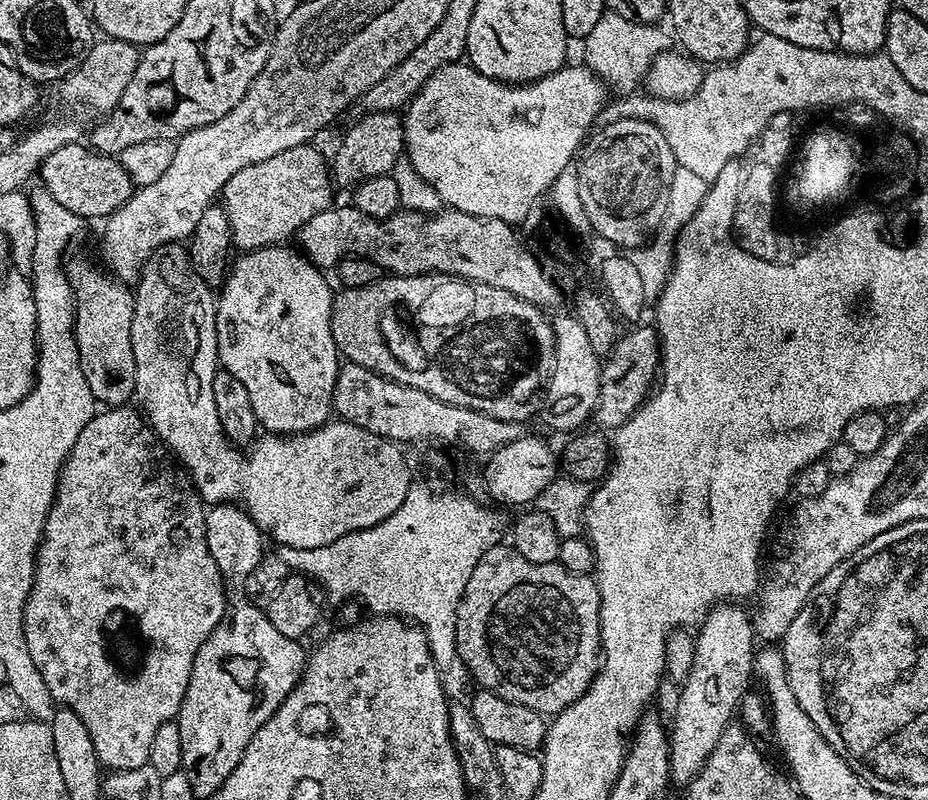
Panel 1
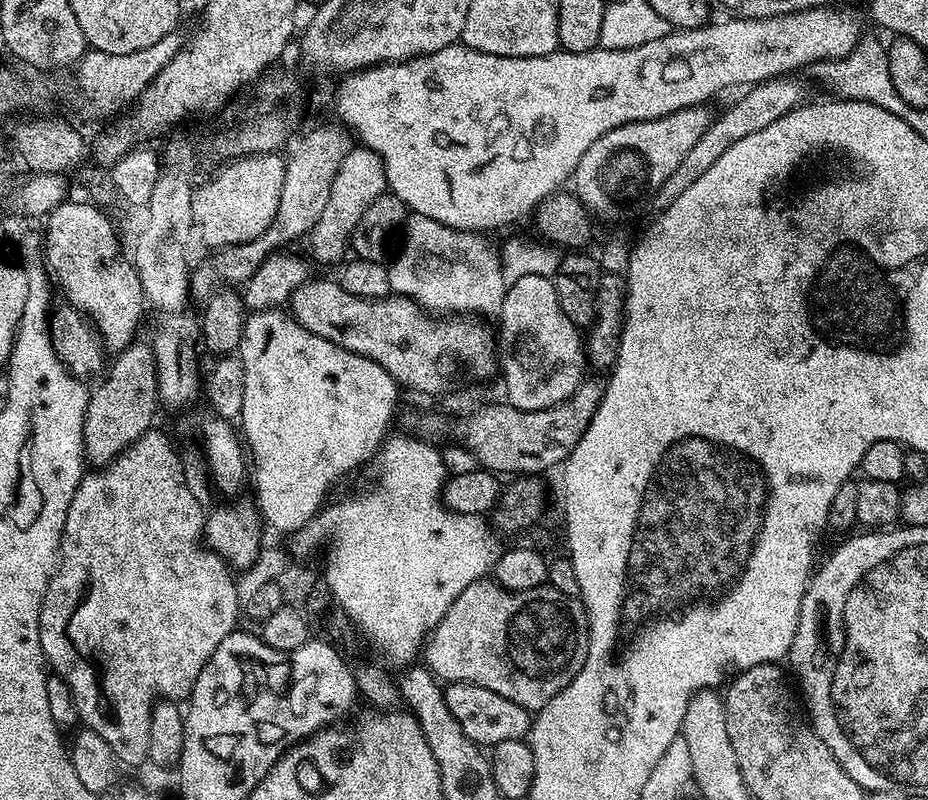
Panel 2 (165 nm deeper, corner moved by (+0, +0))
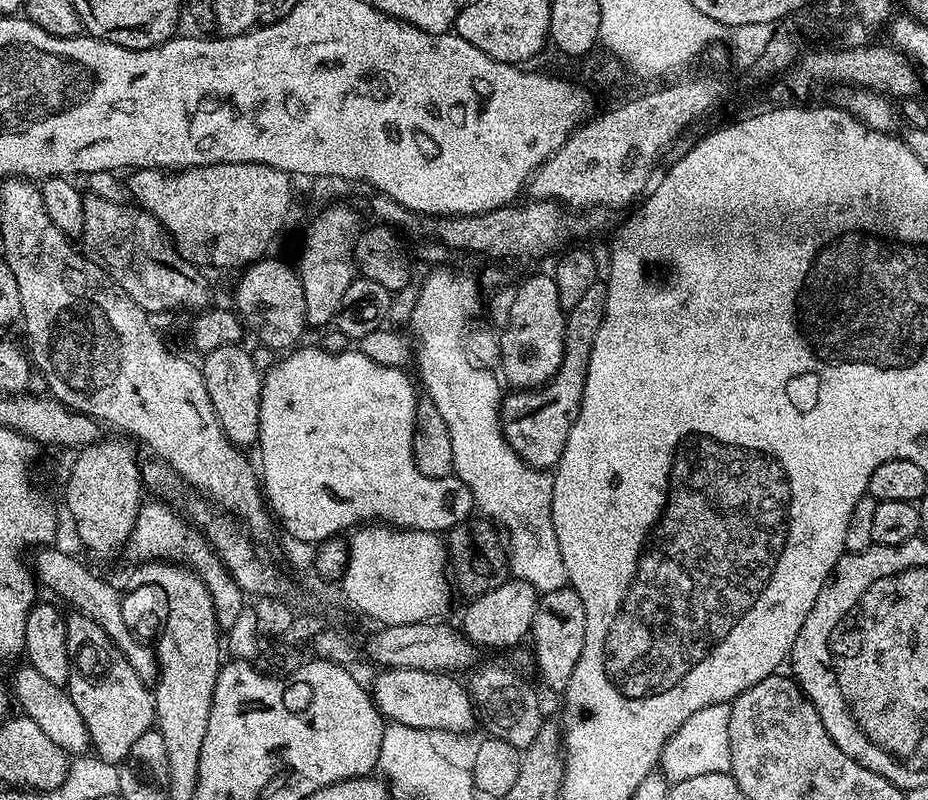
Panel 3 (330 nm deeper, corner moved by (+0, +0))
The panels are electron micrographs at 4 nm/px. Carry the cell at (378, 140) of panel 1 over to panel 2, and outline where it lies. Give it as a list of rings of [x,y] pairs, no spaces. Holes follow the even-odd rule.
[[[354,146],[349,150],[346,158],[342,158],[342,166],[338,166],[338,174],[334,174],[334,182],[330,182],[330,198],[322,210],[322,218],[318,218],[318,222],[314,222],[314,226],[308,231],[307,255],[317,265],[318,263],[339,265],[345,259],[344,251],[346,253],[349,251],[354,226],[358,226],[358,218],[366,214],[366,206],[370,206],[374,198],[385,195],[387,188],[386,170],[379,156],[363,146]]]

